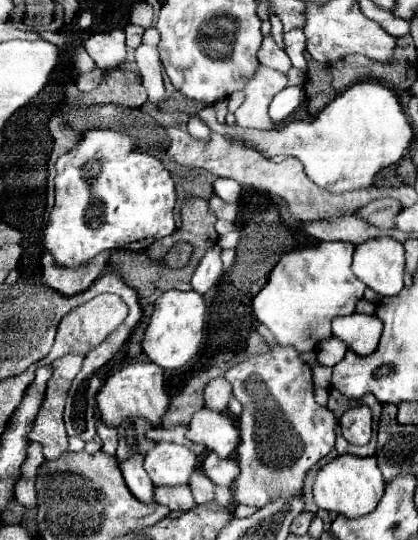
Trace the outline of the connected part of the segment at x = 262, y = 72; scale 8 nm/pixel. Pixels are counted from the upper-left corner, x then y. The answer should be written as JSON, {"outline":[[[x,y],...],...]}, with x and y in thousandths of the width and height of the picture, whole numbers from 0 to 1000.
{"outline":[[[620,122],[605,144],[596,144],[586,156],[586,189],[562,207],[562,230],[581,237],[653,241],[658,230],[648,226],[639,200],[653,178],[682,159],[687,159],[682,137]]]}

